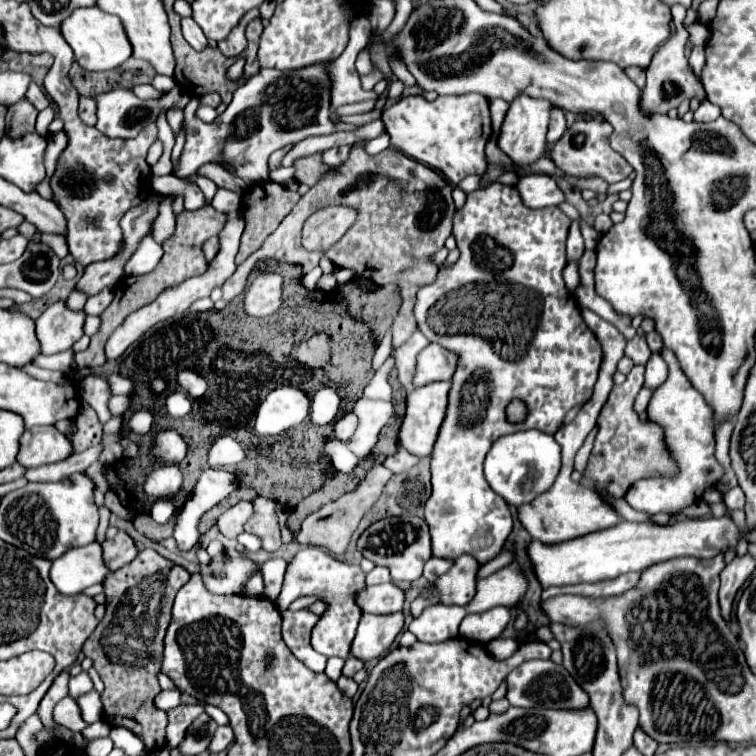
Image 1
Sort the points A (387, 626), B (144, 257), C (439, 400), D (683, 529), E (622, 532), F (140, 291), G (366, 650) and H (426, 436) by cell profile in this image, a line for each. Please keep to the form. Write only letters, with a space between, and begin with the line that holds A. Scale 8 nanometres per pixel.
A G
B
C H
D E
F

